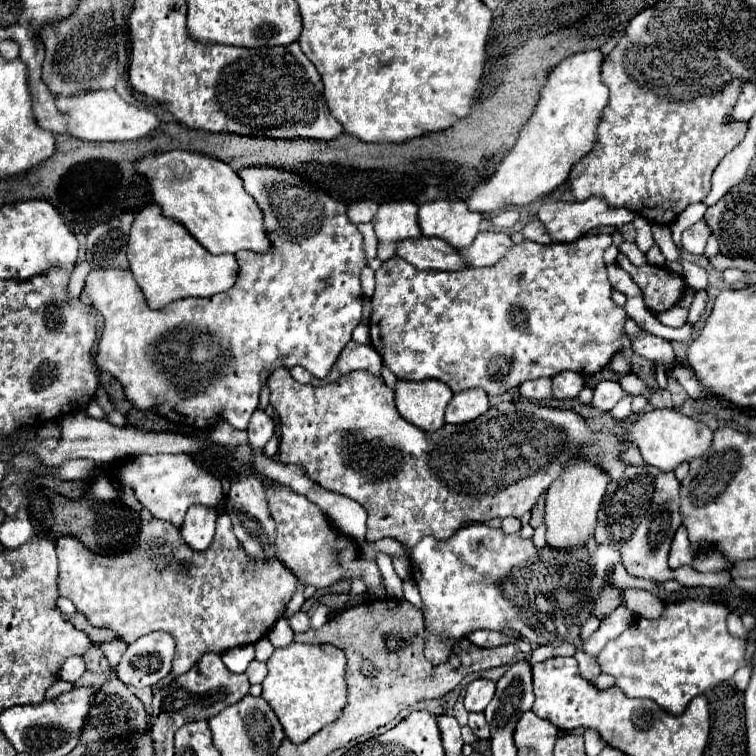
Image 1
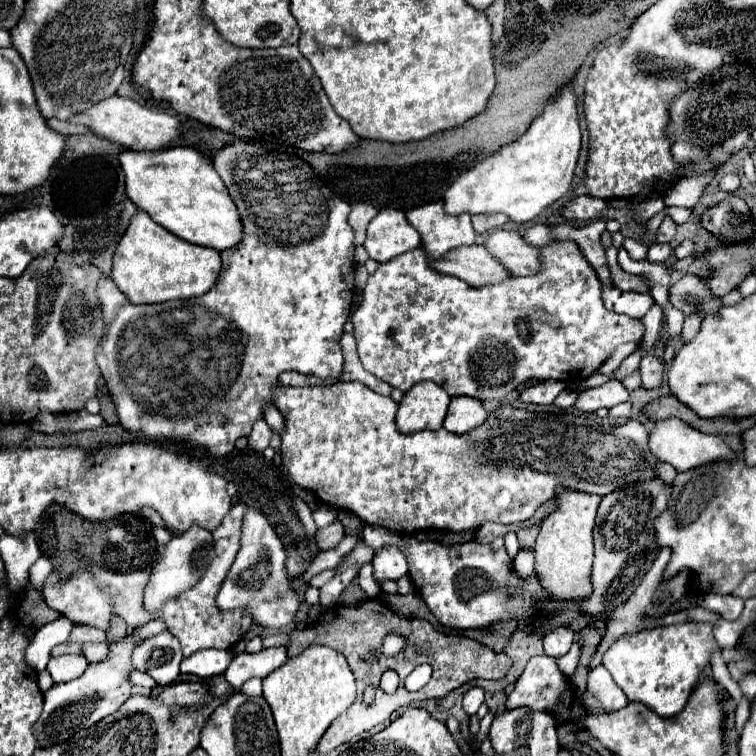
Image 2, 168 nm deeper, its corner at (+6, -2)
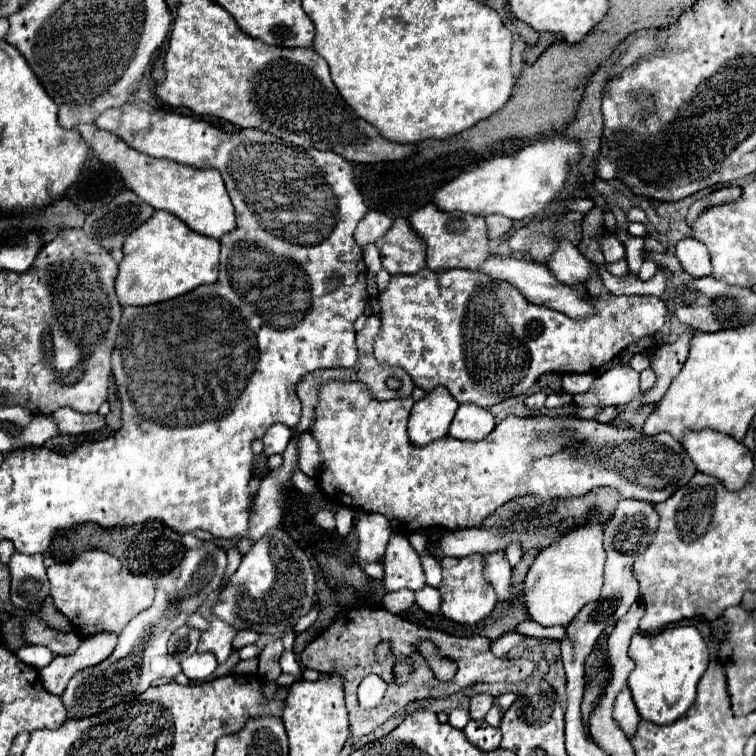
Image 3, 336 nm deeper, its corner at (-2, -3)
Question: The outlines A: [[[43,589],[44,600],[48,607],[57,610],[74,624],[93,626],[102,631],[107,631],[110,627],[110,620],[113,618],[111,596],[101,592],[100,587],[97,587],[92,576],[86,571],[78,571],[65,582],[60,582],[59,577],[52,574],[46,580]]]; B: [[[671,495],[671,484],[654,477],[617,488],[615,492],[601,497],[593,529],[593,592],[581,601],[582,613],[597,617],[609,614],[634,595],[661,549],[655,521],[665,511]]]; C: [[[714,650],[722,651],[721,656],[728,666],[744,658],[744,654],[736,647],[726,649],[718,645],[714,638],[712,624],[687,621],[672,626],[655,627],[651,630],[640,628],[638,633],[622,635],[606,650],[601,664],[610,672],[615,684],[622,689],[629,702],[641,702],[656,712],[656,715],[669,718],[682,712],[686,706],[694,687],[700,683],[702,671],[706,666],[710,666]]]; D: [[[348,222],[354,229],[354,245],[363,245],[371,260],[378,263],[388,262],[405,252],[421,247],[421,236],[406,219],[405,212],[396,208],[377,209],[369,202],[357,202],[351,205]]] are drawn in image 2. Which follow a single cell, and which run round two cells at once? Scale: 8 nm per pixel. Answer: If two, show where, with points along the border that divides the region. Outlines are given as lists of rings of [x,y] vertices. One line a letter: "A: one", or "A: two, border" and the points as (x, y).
A: one
B: one
C: one
D: two, border (379, 209), (367, 223), (363, 244)

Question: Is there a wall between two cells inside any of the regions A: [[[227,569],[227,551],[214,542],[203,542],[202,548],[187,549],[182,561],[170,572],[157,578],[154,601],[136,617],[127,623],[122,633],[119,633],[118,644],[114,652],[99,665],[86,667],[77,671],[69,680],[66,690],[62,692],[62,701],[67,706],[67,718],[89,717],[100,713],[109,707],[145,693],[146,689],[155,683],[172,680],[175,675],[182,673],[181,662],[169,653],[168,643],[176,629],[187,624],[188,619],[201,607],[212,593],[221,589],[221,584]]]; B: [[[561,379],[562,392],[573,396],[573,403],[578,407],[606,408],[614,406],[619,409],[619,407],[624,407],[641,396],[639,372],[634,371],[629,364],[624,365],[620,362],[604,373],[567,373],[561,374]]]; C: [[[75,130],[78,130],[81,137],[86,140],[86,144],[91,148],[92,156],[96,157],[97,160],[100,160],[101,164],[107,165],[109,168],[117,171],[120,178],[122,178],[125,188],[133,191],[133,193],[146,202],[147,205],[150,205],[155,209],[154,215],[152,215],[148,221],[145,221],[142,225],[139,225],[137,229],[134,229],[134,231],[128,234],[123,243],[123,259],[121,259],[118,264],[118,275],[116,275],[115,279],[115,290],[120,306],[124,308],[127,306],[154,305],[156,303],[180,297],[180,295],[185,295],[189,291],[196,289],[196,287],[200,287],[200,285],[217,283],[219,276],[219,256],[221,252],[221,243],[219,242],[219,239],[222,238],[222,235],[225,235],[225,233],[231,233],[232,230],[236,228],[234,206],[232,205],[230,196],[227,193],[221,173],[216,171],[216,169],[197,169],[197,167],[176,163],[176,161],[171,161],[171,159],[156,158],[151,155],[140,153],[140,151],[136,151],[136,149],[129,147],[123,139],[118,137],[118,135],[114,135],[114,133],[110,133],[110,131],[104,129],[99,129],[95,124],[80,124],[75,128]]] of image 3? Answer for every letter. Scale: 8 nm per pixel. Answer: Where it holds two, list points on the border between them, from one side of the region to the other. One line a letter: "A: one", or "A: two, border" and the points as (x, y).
A: one
B: two, border (596, 374), (584, 392), (572, 395)
C: two, border (155, 210), (168, 210), (181, 218), (193, 230), (218, 240)

